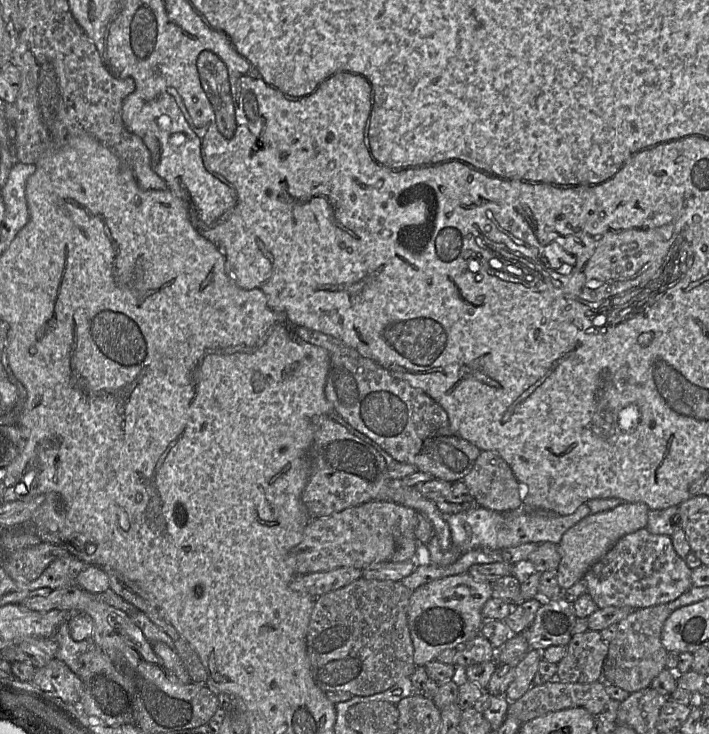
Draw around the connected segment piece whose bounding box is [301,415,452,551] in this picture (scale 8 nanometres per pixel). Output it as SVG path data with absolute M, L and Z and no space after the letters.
M327 415L315 416L314 440L309 451L310 475L301 500L311 518L329 516L346 508L371 501L386 501L413 508L433 526L442 550L452 546L451 530L435 502L426 499L415 487L402 484L388 475L382 455L370 444L350 433Z

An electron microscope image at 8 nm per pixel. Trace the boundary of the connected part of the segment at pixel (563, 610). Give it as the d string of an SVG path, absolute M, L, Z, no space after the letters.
M563 597L542 600L533 622L525 631L530 649L542 652L550 646L567 646L574 635L577 619L572 603Z

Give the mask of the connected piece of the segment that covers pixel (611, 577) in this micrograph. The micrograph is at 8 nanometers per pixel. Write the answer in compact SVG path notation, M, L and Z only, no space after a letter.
M646 528L620 538L613 547L585 573L587 593L598 608L629 606L635 610L671 602L692 587L692 570L675 551L670 536L650 533Z

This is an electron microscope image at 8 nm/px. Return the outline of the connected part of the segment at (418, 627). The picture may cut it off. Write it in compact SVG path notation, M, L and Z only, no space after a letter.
M468 573L450 575L426 583L412 591L408 627L413 643L413 661L425 666L449 648L455 648L480 633L484 623L482 608L492 597L490 582L476 580Z

